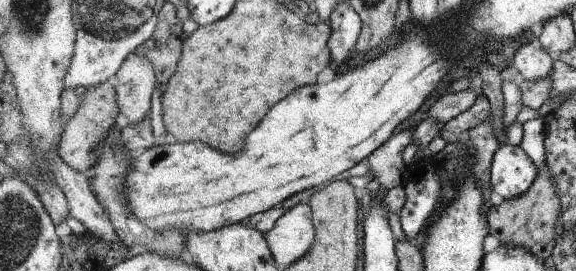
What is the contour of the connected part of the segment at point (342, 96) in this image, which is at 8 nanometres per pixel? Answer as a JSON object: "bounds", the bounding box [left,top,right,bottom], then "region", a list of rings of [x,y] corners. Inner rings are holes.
{"bounds":[125,23,450,236],"region":[[[412,23],[403,35],[399,35],[405,37],[399,43],[399,49],[387,49],[378,58],[338,75],[329,83],[313,83],[287,95],[287,99],[283,99],[283,103],[279,103],[279,107],[275,107],[275,111],[259,123],[259,127],[251,133],[251,139],[247,139],[246,146],[235,155],[218,151],[201,141],[154,146],[140,153],[136,163],[133,163],[125,189],[135,215],[153,230],[175,229],[183,236],[192,232],[219,230],[247,221],[260,212],[279,206],[299,192],[327,183],[344,171],[351,170],[382,147],[399,124],[419,111],[443,76],[450,72],[450,58],[438,50],[433,38],[427,41],[425,33],[405,35],[415,27],[417,24]]]}

